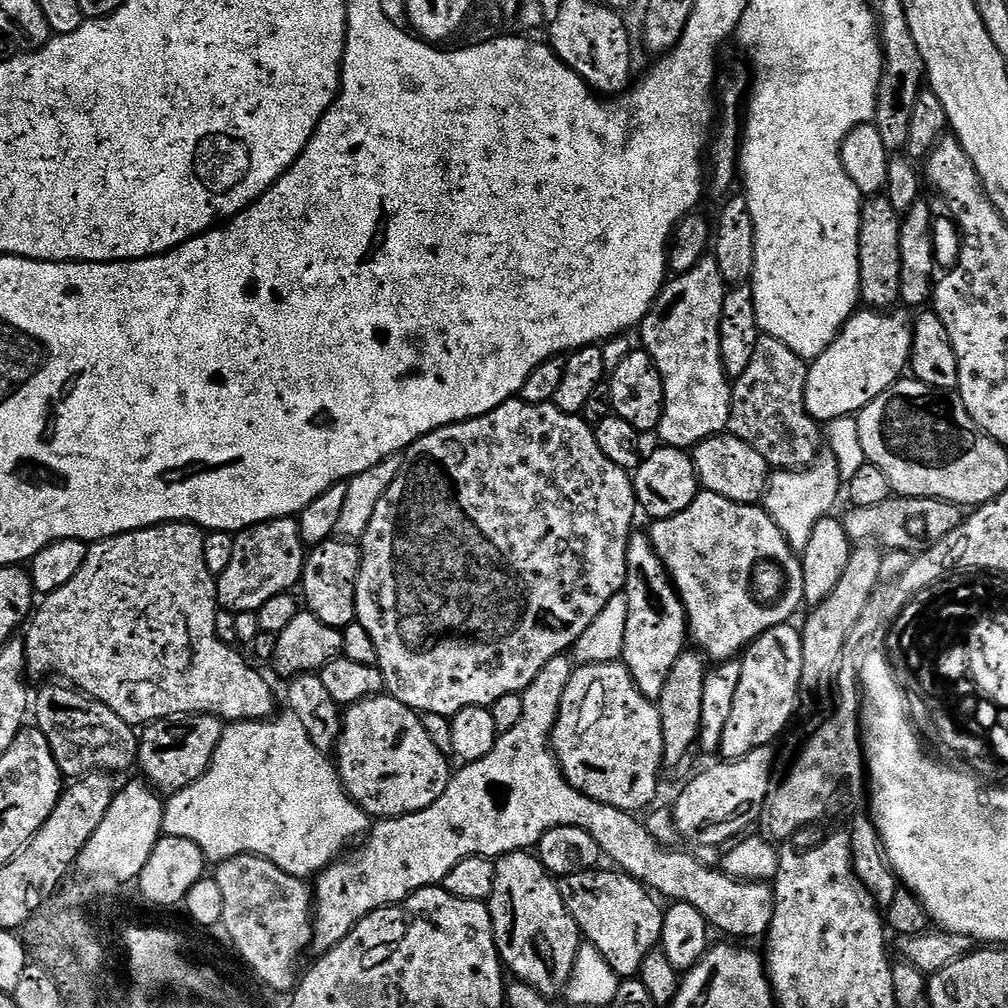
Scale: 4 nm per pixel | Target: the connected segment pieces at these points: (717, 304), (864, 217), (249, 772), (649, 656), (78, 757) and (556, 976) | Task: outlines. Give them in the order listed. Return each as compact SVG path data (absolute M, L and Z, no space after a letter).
M705 258L681 276L673 275L665 283L660 297L652 303L644 323L638 329L638 335L644 339L643 351L651 354L652 361L664 375L664 413L660 419L658 436L670 448L691 450L711 436L721 435L728 427L732 409L732 384L724 373L720 357L720 319L726 285L722 270L718 270L715 258Z
M887 195L869 196L860 206L860 237L858 238L858 270L860 299L869 309L892 310L901 303L902 290L902 214L894 210Z
M291 710L279 716L232 722L225 727L208 772L198 782L167 797L163 835L194 842L212 866L235 856L261 856L286 870L286 874L312 878L341 859L369 831L370 817L344 789L337 765L310 742L306 726Z
M633 534L628 543L628 573L622 593L628 600L626 642L622 663L630 670L638 690L650 701L659 701L674 662L686 651L688 615L676 587L668 576L647 535Z
M64 682L48 684L40 692L40 697L34 700L34 724L42 734L46 734L46 742L50 742L50 750L58 762L61 773L68 778L88 776L91 772L117 774L135 765L138 760L138 732L133 725L128 724L110 706L81 694L75 687Z
M531 851L511 852L499 857L495 861L496 873L494 874L494 890L487 900L487 906L492 915L492 929L496 939L496 949L500 952L503 967L512 972L517 981L528 984L544 996L556 998L556 995L567 989L574 964L578 958L578 950L582 943L580 927L569 916L568 907L562 902L559 883L552 873L544 869L544 864L539 855Z

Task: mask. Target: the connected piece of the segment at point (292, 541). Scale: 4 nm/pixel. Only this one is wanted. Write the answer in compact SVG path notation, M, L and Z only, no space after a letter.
M284 517L244 528L235 535L234 555L229 566L217 577L217 605L240 615L256 612L278 594L291 591L301 581L306 546L300 533L299 521Z

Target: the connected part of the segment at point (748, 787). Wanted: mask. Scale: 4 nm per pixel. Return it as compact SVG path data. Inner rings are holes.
M775 747L759 748L740 760L719 762L705 772L697 771L683 785L676 800L676 831L692 846L714 848L743 837L756 819L763 817L774 788L772 767L776 764ZM728 840L728 841L727 841ZM725 843L725 844L724 844Z

